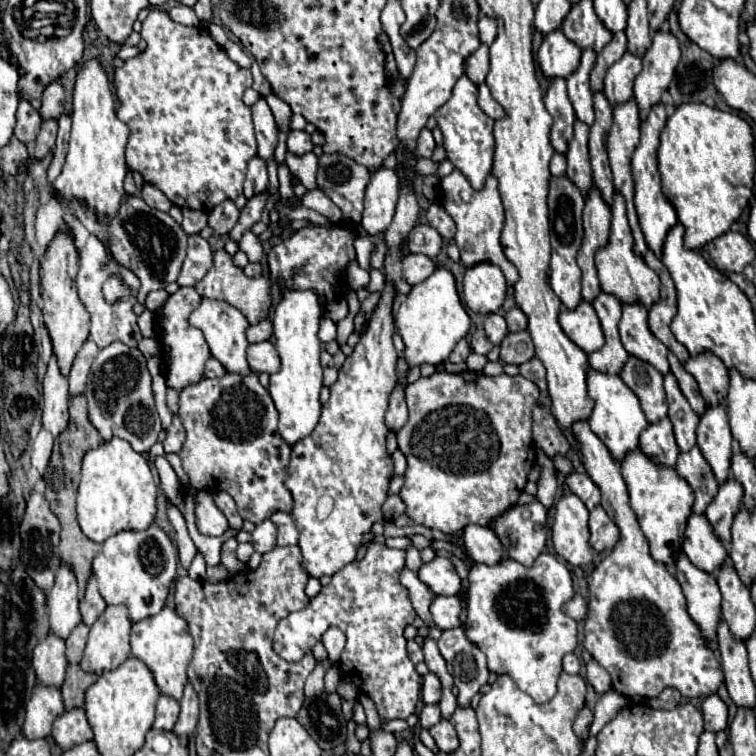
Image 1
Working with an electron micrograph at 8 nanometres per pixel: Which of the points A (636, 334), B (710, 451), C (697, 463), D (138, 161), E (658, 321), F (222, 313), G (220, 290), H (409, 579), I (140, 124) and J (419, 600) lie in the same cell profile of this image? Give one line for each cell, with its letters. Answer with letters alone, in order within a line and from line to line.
A
B
C
D I
E
F
G
H J

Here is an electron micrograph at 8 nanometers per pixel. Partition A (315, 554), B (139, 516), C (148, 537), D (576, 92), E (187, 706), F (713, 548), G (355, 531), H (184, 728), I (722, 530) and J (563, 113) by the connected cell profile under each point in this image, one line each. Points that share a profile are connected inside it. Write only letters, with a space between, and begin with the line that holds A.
A G
B
C
D
E H
F
I
J

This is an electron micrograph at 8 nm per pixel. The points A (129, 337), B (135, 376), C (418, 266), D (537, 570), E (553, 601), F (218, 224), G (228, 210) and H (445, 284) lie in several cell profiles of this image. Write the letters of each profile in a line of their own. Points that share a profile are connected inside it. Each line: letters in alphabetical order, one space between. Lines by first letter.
A
B
C
D E
F G
H

